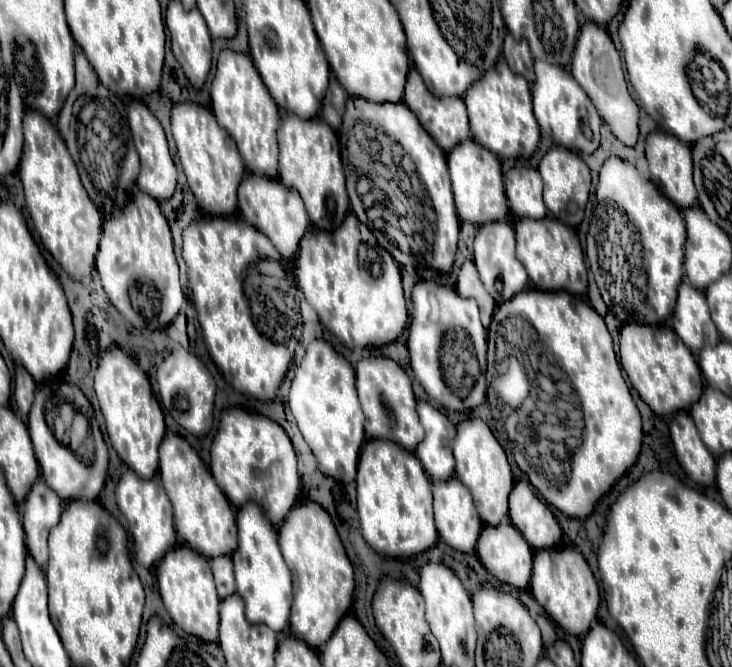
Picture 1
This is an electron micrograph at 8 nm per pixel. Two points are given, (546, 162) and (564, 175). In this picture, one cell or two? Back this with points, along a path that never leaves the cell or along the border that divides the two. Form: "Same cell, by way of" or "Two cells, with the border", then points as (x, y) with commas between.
Same cell, by way of (548, 175)

